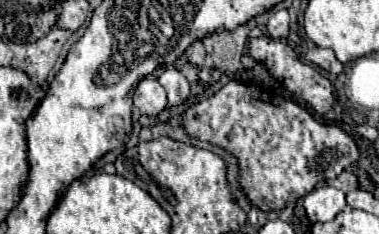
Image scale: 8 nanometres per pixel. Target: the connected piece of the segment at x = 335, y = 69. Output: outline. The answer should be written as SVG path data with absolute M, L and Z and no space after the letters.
M312 48L312 50L308 50L306 58L308 58L310 62L318 64L320 68L332 72L332 74L340 74L340 72L344 70L344 64L342 64L340 60L336 60L334 52L328 50L328 48Z

